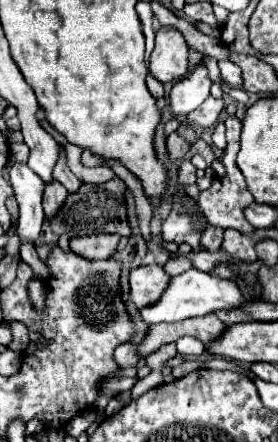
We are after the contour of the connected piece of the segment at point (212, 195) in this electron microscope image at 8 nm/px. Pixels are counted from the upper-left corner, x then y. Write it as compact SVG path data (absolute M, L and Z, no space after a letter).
M227 117L225 119L225 125L227 125L227 149L225 149L225 157L223 157L223 165L225 165L225 171L227 175L225 177L215 177L213 179L213 185L205 191L201 191L197 203L199 203L199 209L201 213L207 217L207 221L211 225L219 225L219 227L225 227L225 229L237 229L241 233L253 233L255 227L249 225L245 221L245 215L243 215L243 209L253 201L253 195L249 193L247 185L245 185L245 179L235 163L235 157L237 157L237 151L239 151L239 135L241 135L241 121L237 117Z

